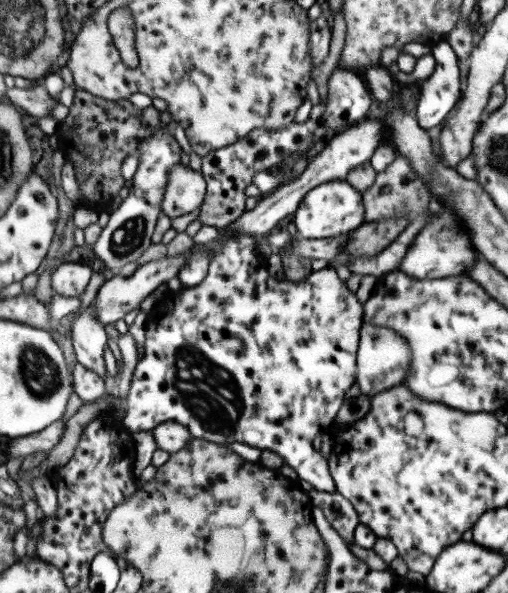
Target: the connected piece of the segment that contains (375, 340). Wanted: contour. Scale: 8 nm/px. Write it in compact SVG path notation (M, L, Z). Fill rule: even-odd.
M363 322L356 354L356 383L359 385L359 390L371 398L376 393L401 385L403 380L407 380L411 357L407 339L402 338L393 328Z

